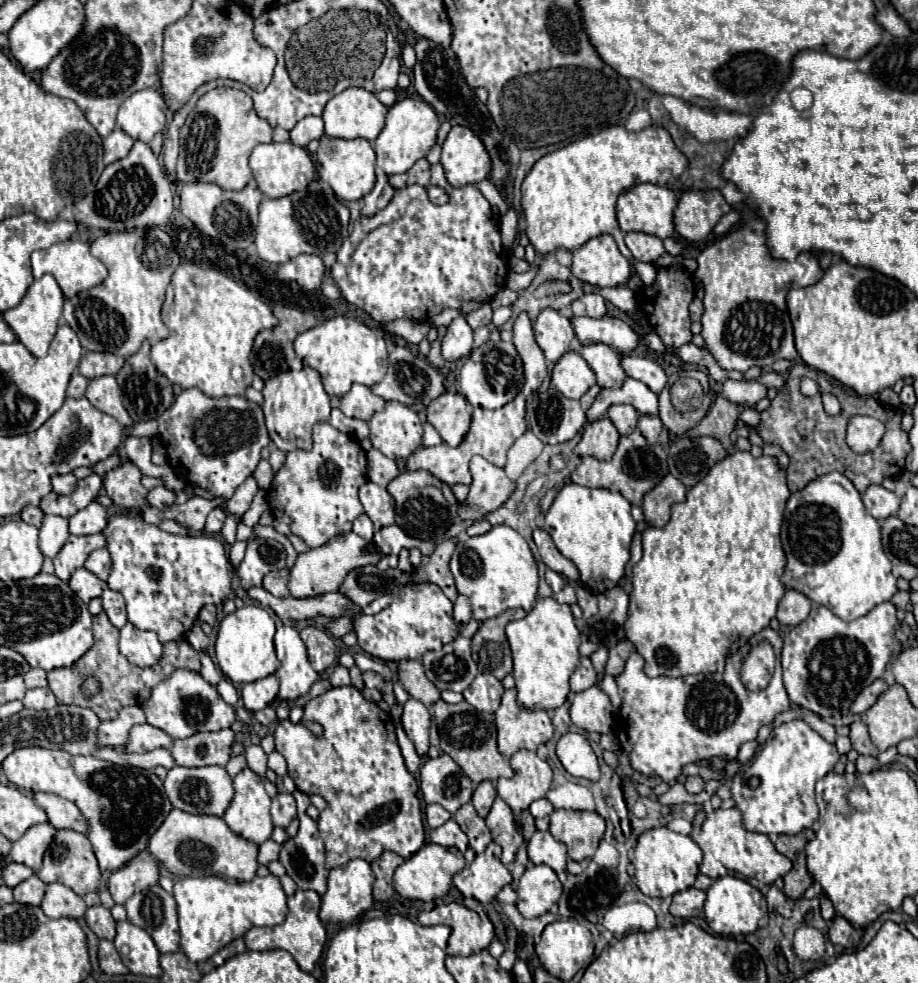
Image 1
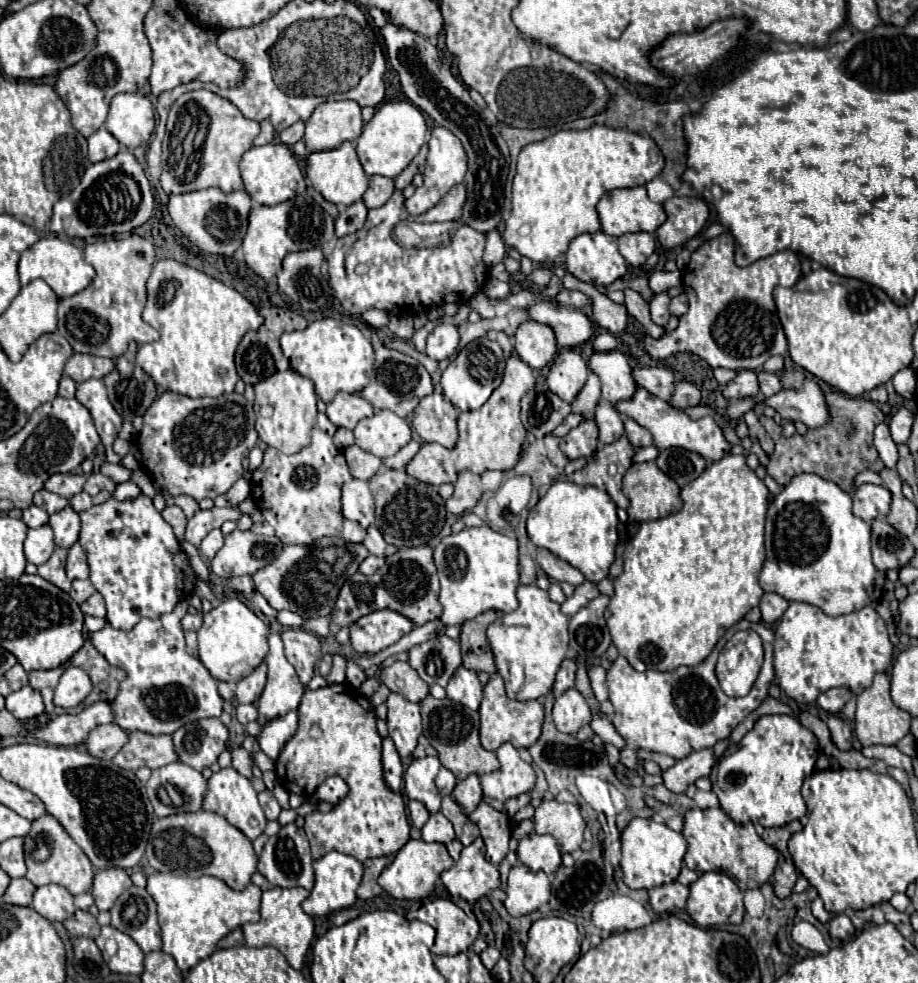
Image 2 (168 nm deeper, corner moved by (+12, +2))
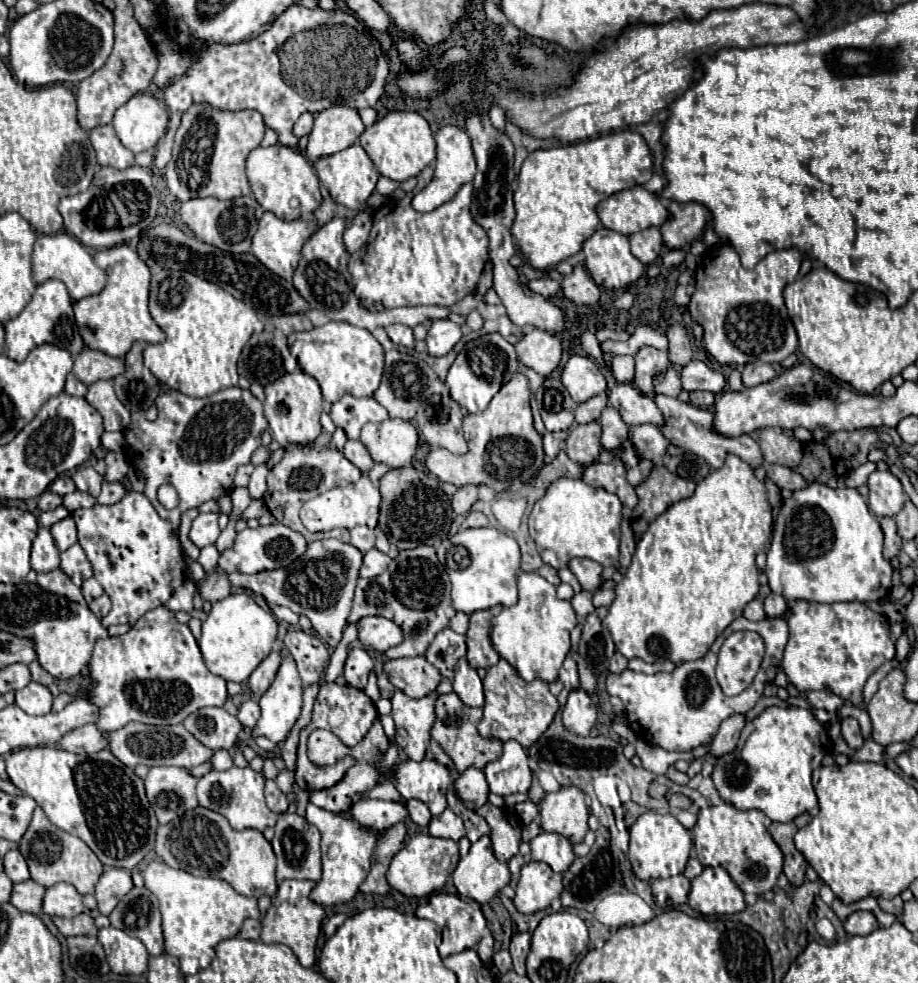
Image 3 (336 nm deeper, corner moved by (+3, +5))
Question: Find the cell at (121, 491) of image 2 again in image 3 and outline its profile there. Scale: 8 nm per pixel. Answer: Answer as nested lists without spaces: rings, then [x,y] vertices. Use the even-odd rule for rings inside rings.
[[[105,481],[105,483],[103,483],[103,489],[101,489],[101,495],[97,497],[97,501],[103,503],[103,505],[113,505],[113,503],[121,501],[127,493],[129,493],[129,489],[127,489],[125,485]]]

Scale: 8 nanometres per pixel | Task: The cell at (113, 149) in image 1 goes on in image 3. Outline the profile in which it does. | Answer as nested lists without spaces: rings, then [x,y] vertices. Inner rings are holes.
[[[101,125],[89,133],[99,165],[113,165],[125,169],[133,165],[133,153],[119,141],[113,125]]]

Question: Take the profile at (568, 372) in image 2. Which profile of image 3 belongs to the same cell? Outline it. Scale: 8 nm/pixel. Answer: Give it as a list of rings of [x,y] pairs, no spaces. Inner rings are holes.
[[[571,355],[567,365],[563,367],[561,381],[577,403],[585,403],[597,393],[607,391],[605,377],[597,367],[595,359],[589,355]]]

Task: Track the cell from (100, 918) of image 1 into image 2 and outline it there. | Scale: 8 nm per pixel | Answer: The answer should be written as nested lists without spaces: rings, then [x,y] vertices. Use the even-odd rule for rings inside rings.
[[[76,910],[74,916],[62,922],[66,928],[68,936],[86,936],[86,938],[96,938],[100,934],[100,926],[96,918],[86,912],[86,910]]]

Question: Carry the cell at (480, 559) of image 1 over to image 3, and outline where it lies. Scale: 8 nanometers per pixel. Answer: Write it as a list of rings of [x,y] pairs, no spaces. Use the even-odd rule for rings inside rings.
[[[481,527],[481,529],[465,529],[449,539],[455,547],[465,547],[469,553],[469,561],[459,563],[457,559],[447,559],[447,573],[451,579],[451,599],[453,609],[463,611],[467,615],[489,609],[493,605],[511,607],[517,603],[517,575],[521,571],[521,553],[517,541],[499,531],[497,527]]]

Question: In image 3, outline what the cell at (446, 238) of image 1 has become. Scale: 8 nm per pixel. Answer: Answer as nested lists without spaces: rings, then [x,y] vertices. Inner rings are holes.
[[[465,183],[461,191],[431,213],[417,213],[411,207],[411,193],[407,193],[401,201],[393,201],[381,205],[373,213],[373,227],[377,227],[377,235],[365,249],[351,255],[349,273],[353,293],[359,299],[361,307],[373,311],[377,303],[385,309],[391,307],[405,307],[405,305],[443,305],[449,307],[467,295],[477,291],[479,275],[483,271],[485,261],[489,259],[489,237],[487,233],[473,221],[469,213],[473,197],[473,183]]]

